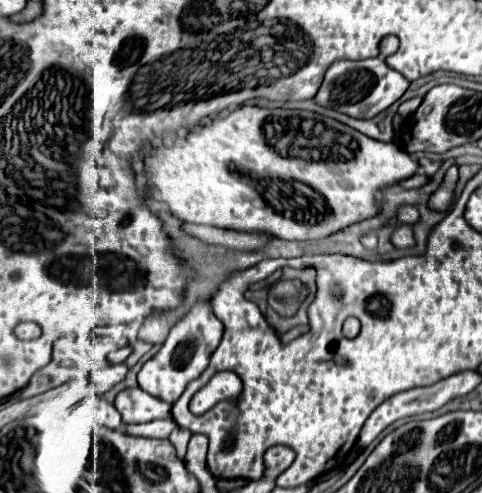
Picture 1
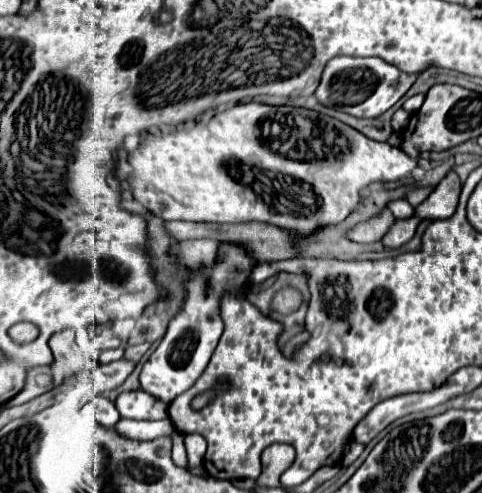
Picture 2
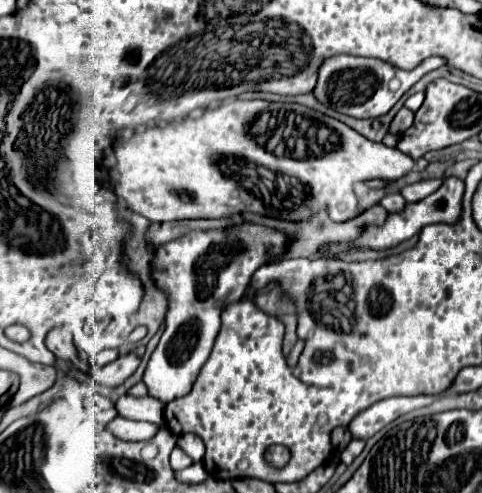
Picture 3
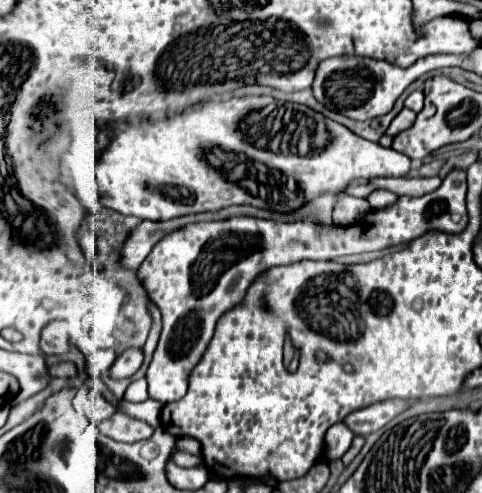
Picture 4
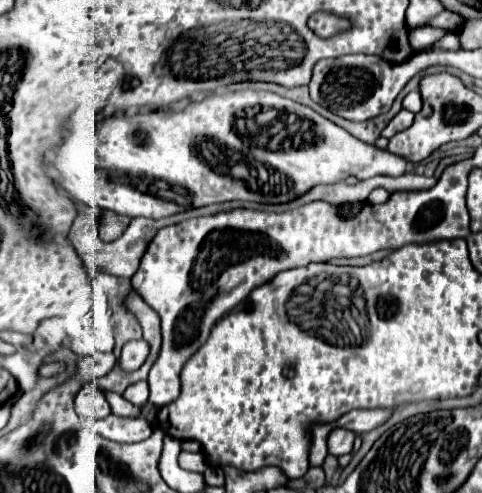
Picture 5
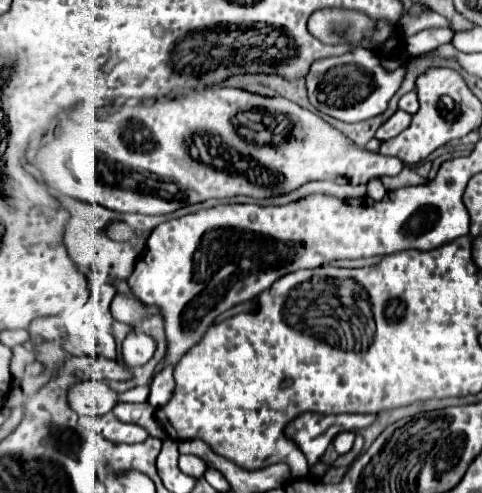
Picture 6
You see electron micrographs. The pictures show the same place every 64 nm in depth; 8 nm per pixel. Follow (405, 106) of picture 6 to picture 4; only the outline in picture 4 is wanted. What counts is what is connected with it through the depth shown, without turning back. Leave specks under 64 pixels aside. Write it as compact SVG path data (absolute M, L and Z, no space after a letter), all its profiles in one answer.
M414 91L408 98L406 98L406 102L404 102L404 106L406 108L410 108L410 110L414 110L414 112L420 112L423 108L424 103L424 94L422 91Z

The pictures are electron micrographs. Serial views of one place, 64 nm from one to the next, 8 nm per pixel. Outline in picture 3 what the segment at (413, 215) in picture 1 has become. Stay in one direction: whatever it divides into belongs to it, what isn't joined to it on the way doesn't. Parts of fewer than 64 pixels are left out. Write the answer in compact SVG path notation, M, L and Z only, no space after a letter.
M388 194L386 198L382 198L380 206L384 206L388 212L402 212L406 208L406 200L400 194Z

